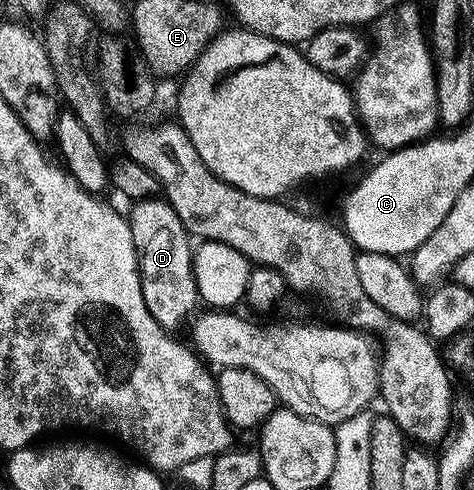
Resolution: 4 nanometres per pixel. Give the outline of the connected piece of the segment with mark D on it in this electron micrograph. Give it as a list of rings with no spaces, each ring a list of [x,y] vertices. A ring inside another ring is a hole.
[[[165,198],[140,200],[131,208],[134,209],[128,212],[128,219],[132,230],[132,242],[138,255],[138,273],[144,294],[144,306],[148,306],[148,314],[156,318],[161,328],[175,330],[174,328],[185,322],[186,315],[188,320],[200,304],[193,274],[195,249],[192,244],[190,248],[192,237],[180,222],[170,201]]]

